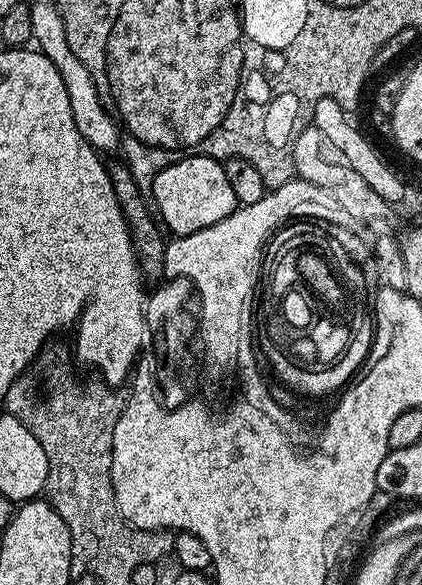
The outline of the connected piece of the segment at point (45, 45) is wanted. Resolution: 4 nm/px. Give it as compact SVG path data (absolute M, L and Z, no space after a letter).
M60 16L54 20L54 28L34 29L34 45L59 70L60 77L63 78L64 85L67 86L68 101L71 102L72 121L75 122L75 128L80 136L99 152L113 148L115 150L120 145L121 132L119 126L102 105L98 88L95 86L94 79L91 78L90 71L83 66L79 58L75 57L74 51L69 47L65 20Z

